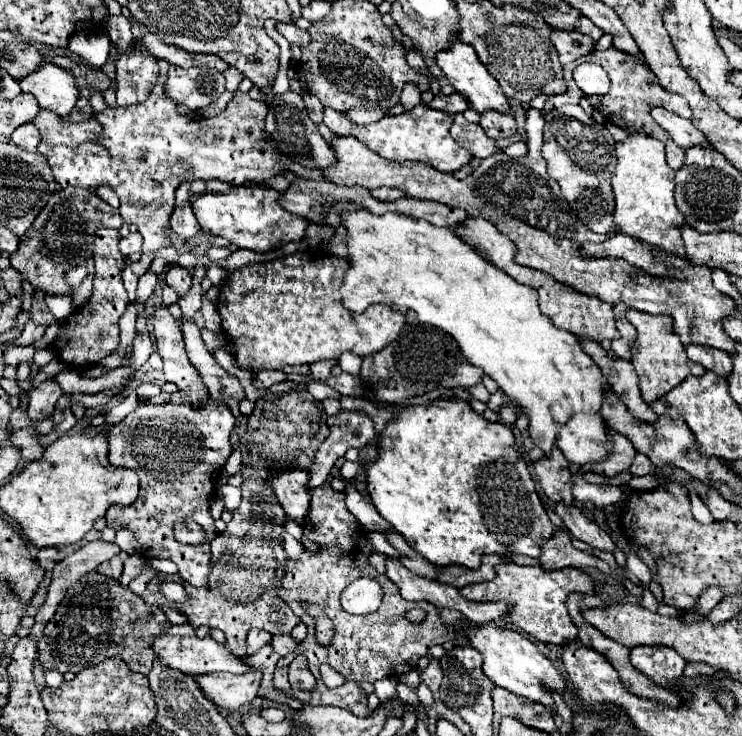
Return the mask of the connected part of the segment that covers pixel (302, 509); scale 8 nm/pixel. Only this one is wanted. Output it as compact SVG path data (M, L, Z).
M290 470L286 474L272 476L270 482L286 514L304 528L304 522L308 522L308 502L310 502L308 472Z

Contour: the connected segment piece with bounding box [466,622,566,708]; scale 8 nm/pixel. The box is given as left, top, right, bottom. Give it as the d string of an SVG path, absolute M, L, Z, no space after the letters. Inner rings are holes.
M486 622L484 626L476 626L476 624L466 624L466 636L470 640L470 644L484 656L484 674L500 688L514 692L518 696L524 696L528 700L540 702L544 706L554 708L550 690L556 692L564 692L564 680L558 674L558 670L552 666L552 662L538 650L538 646L528 640L524 634L510 630L510 628L502 628L496 622Z

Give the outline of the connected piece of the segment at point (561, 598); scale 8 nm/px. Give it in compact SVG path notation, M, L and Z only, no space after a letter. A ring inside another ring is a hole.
M498 564L494 570L496 570L496 576L494 576L494 580L484 584L484 592L476 584L468 584L468 586L460 588L460 594L474 602L476 602L476 598L478 598L478 602L494 602L494 600L512 602L512 610L508 612L508 618L506 618L508 626L512 626L520 632L526 632L528 636L532 636L540 642L564 644L566 640L576 638L578 630L568 616L566 596L572 590L580 590L580 592L594 590L592 578L584 570L562 568L562 570L546 572L540 566L516 566L516 564Z

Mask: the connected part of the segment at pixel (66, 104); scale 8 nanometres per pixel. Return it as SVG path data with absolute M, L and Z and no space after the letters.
M44 62L40 70L20 78L20 88L22 92L34 94L40 108L52 110L60 116L70 114L78 100L78 88L72 72L66 72L52 62Z

